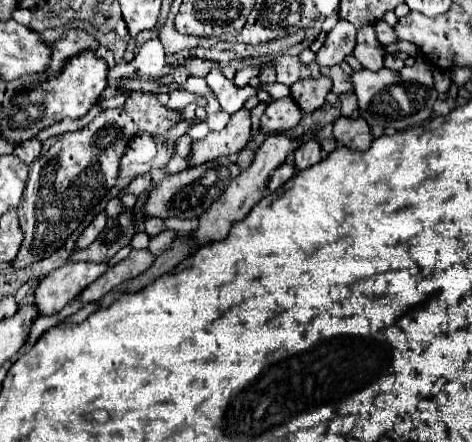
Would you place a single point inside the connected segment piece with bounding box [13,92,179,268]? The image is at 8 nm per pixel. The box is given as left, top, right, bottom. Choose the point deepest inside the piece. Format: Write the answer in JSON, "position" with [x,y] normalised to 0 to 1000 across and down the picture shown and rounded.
{"position":[159,385]}

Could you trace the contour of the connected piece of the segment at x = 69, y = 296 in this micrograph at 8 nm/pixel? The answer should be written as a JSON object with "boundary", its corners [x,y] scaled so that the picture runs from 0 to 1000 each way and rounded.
{"boundary":[[[142,593],[104,615],[74,656],[83,706],[108,715],[146,688],[176,652],[201,638],[227,611],[227,593]]]}

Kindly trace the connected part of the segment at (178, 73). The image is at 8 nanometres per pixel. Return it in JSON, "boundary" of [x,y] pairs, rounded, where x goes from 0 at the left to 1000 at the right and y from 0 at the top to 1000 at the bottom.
{"boundary":[[[371,145],[371,149],[362,149],[362,163],[341,172],[333,186],[337,190],[367,190],[367,186],[371,190],[388,190],[396,176],[400,176],[400,167],[396,167],[392,145]]]}

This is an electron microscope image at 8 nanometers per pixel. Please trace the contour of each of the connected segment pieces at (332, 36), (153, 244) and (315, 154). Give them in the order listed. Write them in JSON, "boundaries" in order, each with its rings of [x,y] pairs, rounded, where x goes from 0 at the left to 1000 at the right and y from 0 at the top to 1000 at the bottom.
{"boundaries":[[[[718,45],[714,59],[693,77],[689,100],[672,118],[676,149],[710,149],[752,109],[752,59],[739,45]]],[[[350,520],[350,525],[341,525],[337,534],[320,538],[311,566],[316,566],[324,579],[337,579],[337,575],[345,575],[345,570],[358,561],[358,552],[367,548],[367,538],[371,538],[371,525],[367,525],[367,520]]],[[[650,317],[642,321],[625,348],[621,348],[621,371],[629,376],[629,385],[646,385],[663,371],[672,371],[676,362],[684,362],[684,339],[680,339],[680,326],[672,317]]]]}

